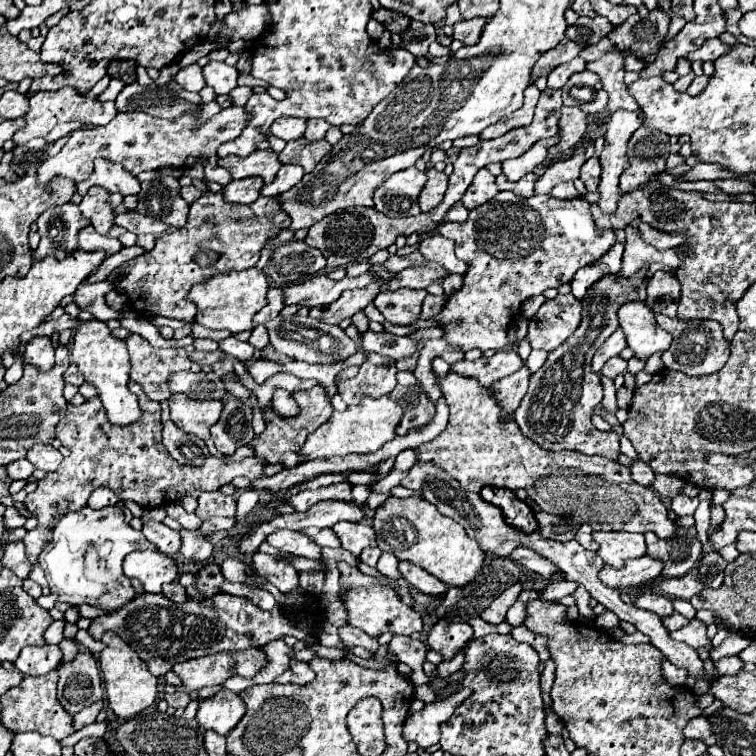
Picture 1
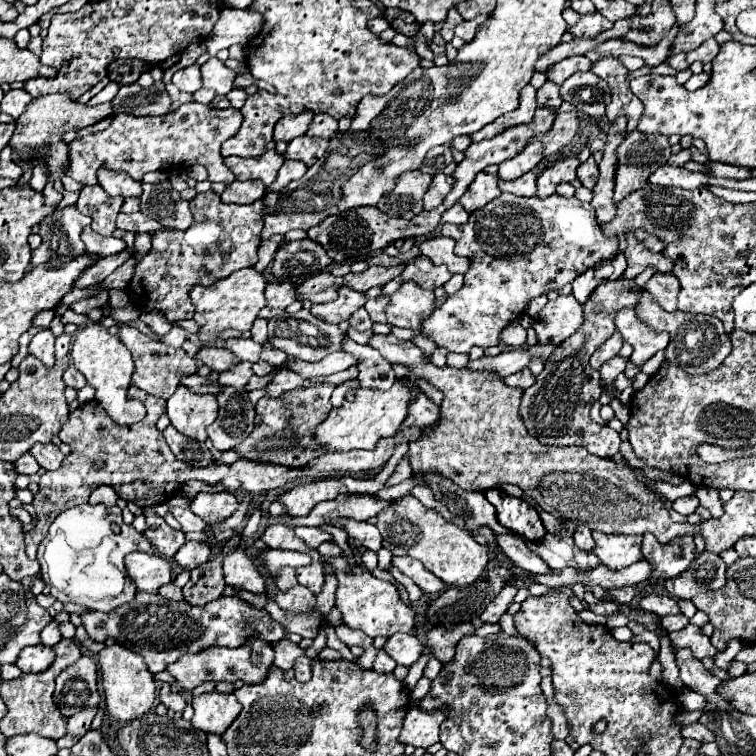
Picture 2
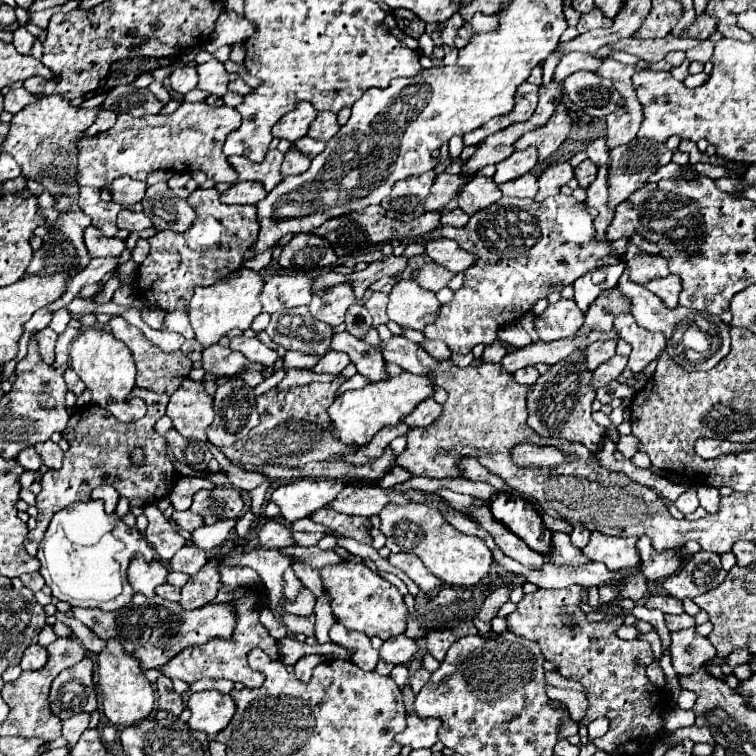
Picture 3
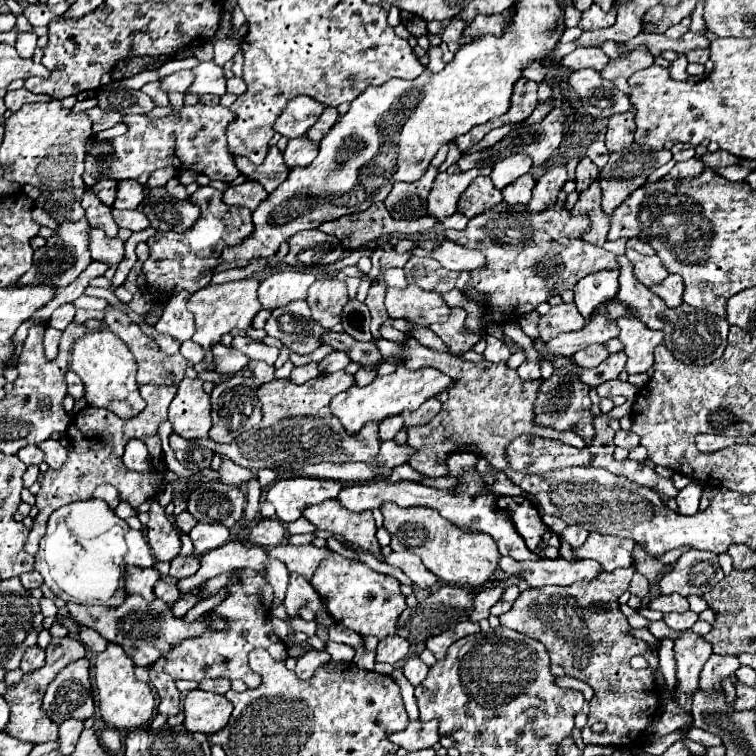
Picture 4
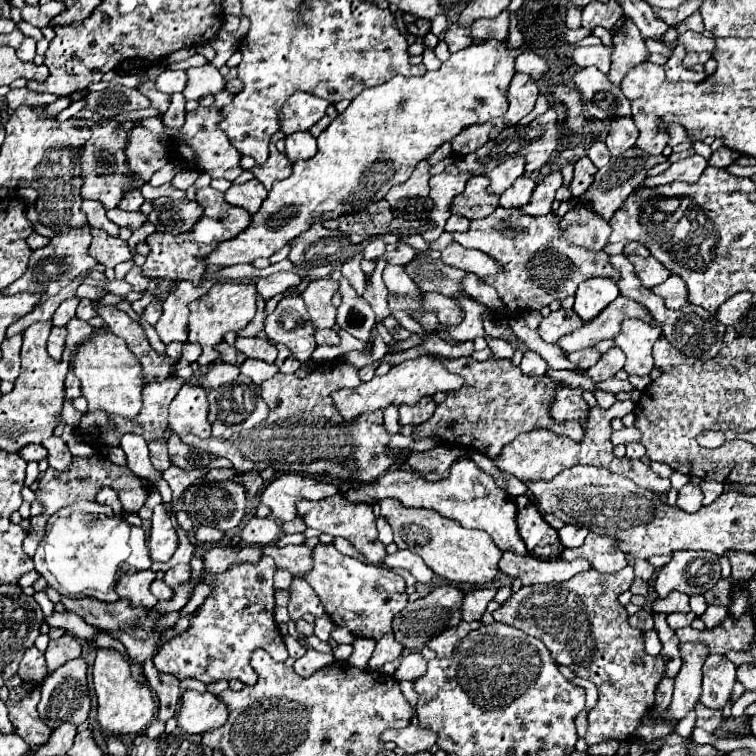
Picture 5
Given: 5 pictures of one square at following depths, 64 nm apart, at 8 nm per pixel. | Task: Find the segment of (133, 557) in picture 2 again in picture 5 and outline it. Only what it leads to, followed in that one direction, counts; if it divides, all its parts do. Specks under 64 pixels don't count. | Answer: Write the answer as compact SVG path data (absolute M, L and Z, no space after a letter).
M152 570L126 572L122 574L122 580L118 580L118 596L130 600L130 604L142 604L142 608L152 608L156 604L156 598L148 588L154 578L156 574Z

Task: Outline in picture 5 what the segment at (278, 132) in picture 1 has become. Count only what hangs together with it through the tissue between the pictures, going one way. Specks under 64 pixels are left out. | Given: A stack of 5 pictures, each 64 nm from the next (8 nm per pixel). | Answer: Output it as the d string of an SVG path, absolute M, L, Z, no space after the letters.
M294 92L282 106L282 132L294 134L298 130L308 130L316 120L320 120L330 106L328 100L310 96L306 92Z

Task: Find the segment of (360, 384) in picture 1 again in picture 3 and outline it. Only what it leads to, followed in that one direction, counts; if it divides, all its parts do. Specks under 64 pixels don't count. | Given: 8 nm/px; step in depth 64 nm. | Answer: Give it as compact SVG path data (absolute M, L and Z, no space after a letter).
M349 332L334 333L331 341L333 350L340 350L346 352L352 362L356 364L358 372L362 376L368 376L370 382L378 382L388 378L388 374L384 372L384 358L382 352L376 350L374 346L366 344L364 340L352 336Z

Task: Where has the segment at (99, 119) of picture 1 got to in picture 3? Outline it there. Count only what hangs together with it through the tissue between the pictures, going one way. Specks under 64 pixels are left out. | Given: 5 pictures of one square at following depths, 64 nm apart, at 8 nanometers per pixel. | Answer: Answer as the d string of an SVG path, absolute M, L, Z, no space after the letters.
M48 96L48 98L40 98L34 104L28 104L26 108L22 108L22 112L12 116L10 122L10 132L2 144L2 152L10 154L22 168L22 176L26 180L42 180L44 190L48 190L54 196L54 208L62 214L62 212L78 212L78 192L80 192L80 184L74 180L74 176L78 174L78 146L76 142L82 140L84 132L92 126L94 118L96 118L98 108L94 110L84 110L84 108L74 108L68 100L60 98L60 96Z

